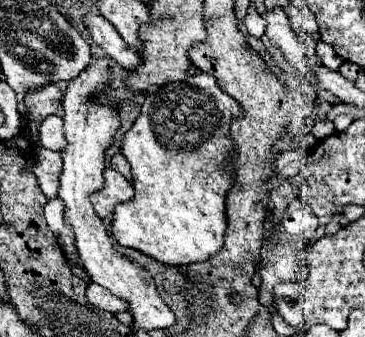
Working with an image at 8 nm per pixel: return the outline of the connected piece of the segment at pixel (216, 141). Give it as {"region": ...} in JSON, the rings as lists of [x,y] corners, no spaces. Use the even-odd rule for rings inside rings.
{"region":[[[189,73],[185,81],[167,83],[147,95],[137,121],[121,141],[121,153],[131,165],[131,183],[135,187],[133,199],[119,203],[113,213],[113,235],[123,247],[139,249],[167,265],[203,261],[221,249],[227,227],[225,193],[233,185],[233,177],[229,177],[221,165],[231,153],[231,119],[239,113],[241,107],[237,101],[221,91],[209,73]]]}

